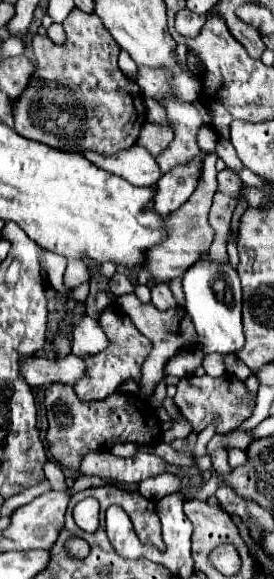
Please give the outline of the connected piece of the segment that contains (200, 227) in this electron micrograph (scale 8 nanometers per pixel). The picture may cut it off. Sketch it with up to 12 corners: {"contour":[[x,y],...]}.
{"contour":[[215,151],[202,184],[164,218],[166,238],[144,252],[144,270],[180,278],[212,244],[206,220],[216,192]]}

